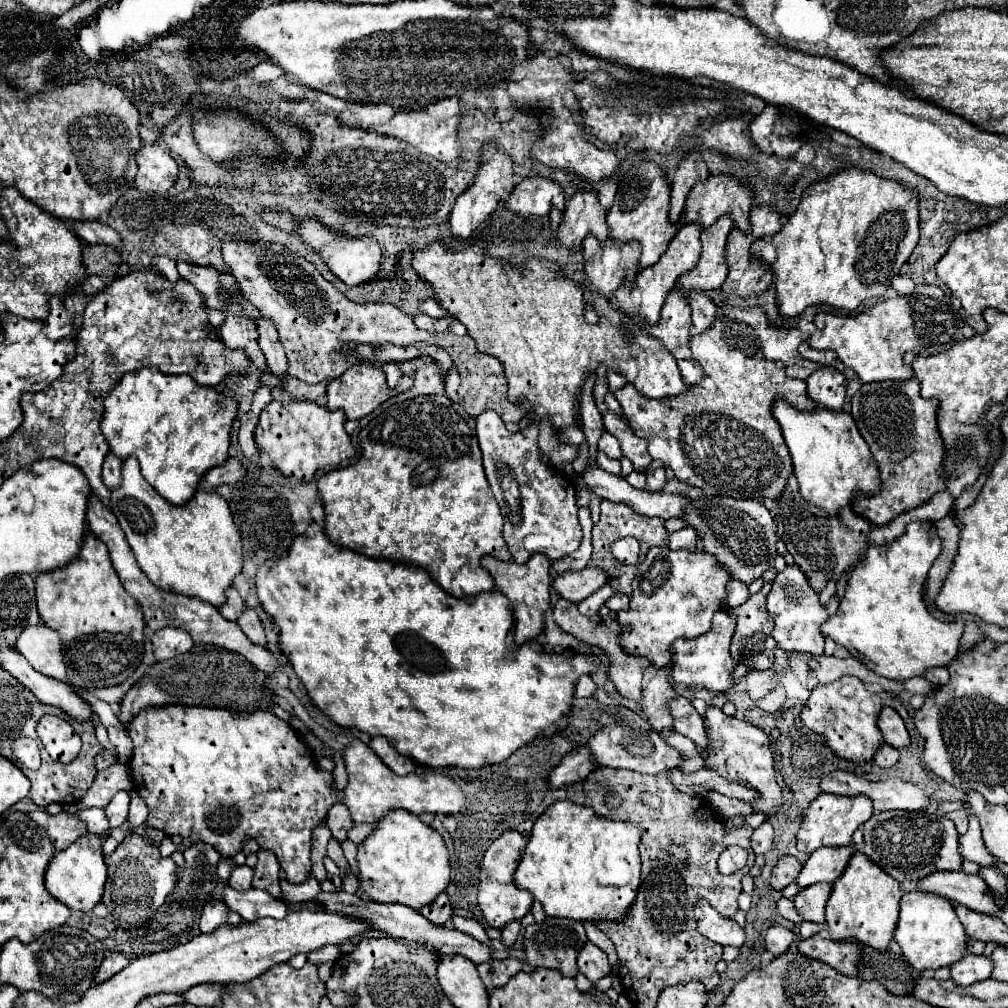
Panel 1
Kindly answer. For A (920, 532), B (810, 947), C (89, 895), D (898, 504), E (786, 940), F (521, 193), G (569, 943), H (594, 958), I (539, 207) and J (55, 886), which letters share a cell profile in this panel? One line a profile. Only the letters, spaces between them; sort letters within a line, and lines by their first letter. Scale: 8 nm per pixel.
A
B
C J
D
E
F I
G
H

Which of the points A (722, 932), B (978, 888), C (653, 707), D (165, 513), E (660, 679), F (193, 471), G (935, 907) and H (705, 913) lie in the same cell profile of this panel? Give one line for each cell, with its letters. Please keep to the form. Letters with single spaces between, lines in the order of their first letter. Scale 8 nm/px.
A H
B
C E
D
F
G

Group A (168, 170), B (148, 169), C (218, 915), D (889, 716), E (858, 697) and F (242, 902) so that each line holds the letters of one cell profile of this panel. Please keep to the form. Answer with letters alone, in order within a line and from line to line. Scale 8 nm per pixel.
A B
C
D
E
F

